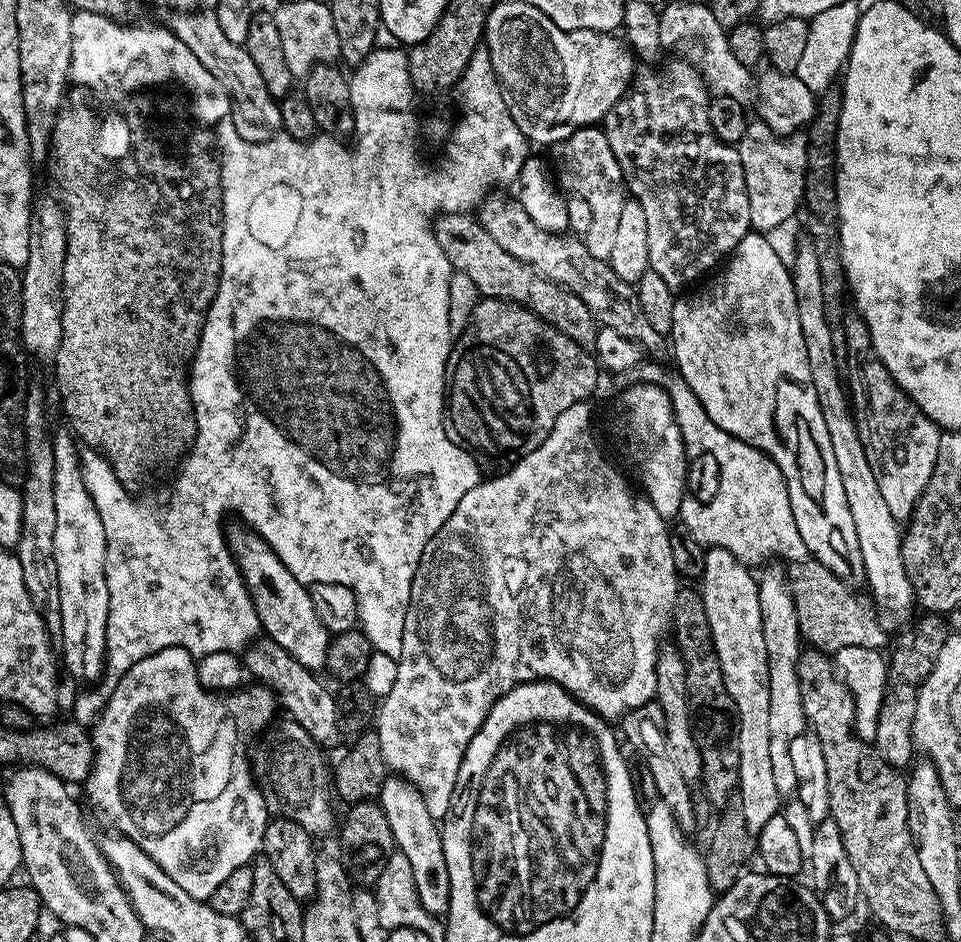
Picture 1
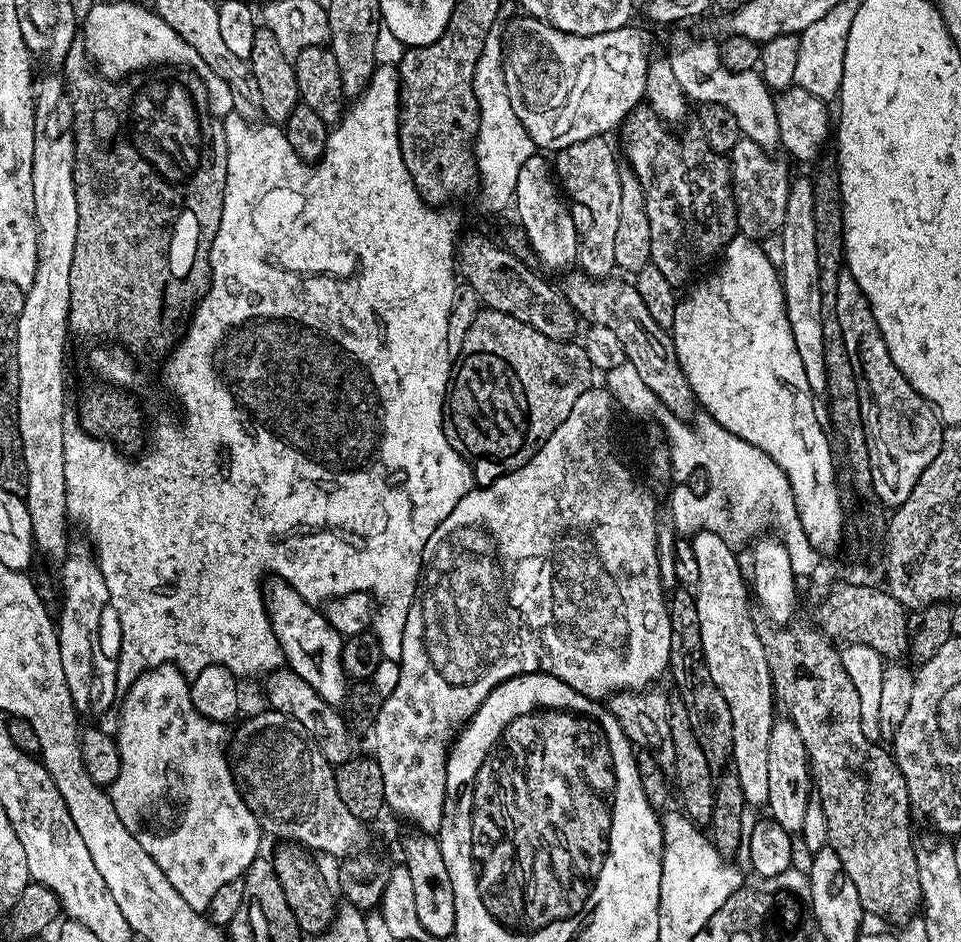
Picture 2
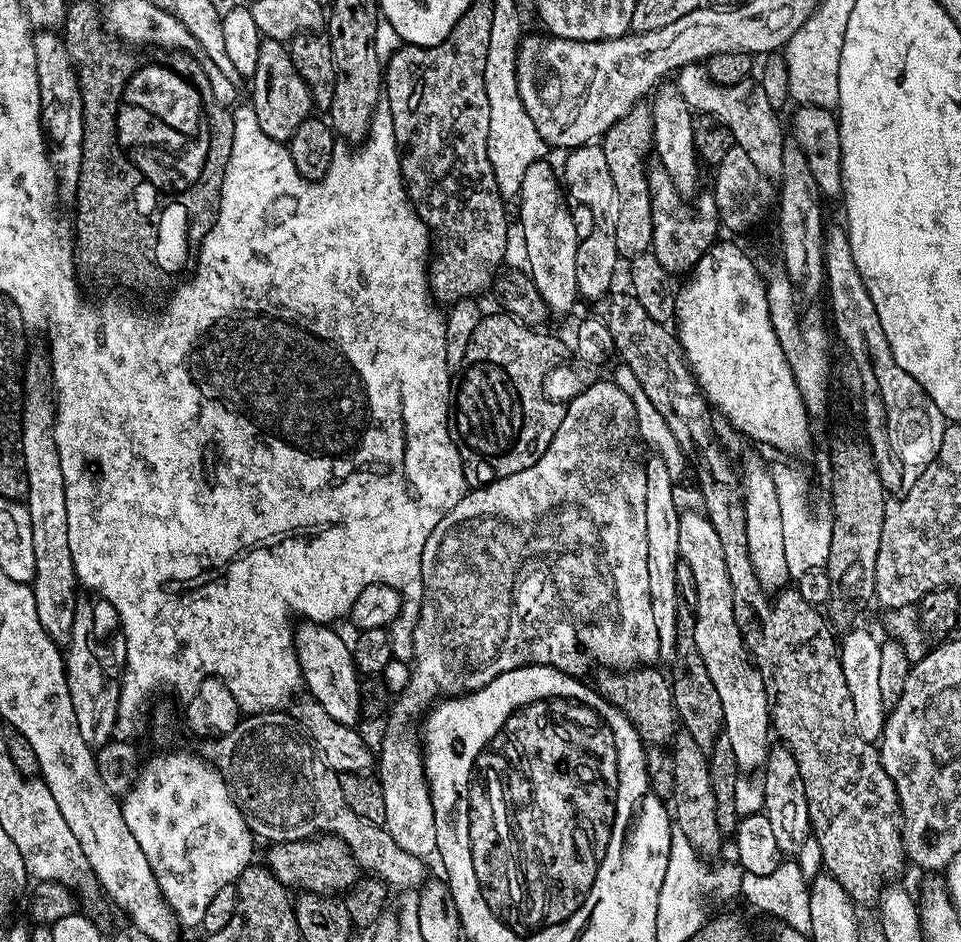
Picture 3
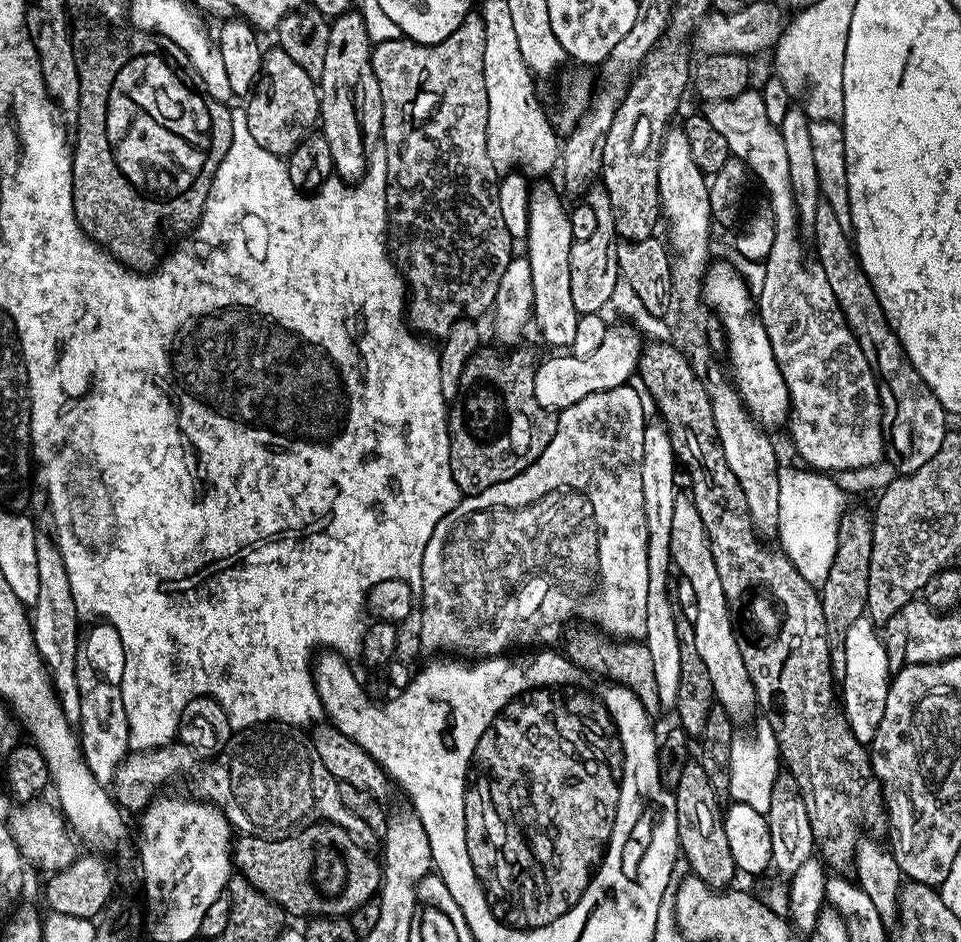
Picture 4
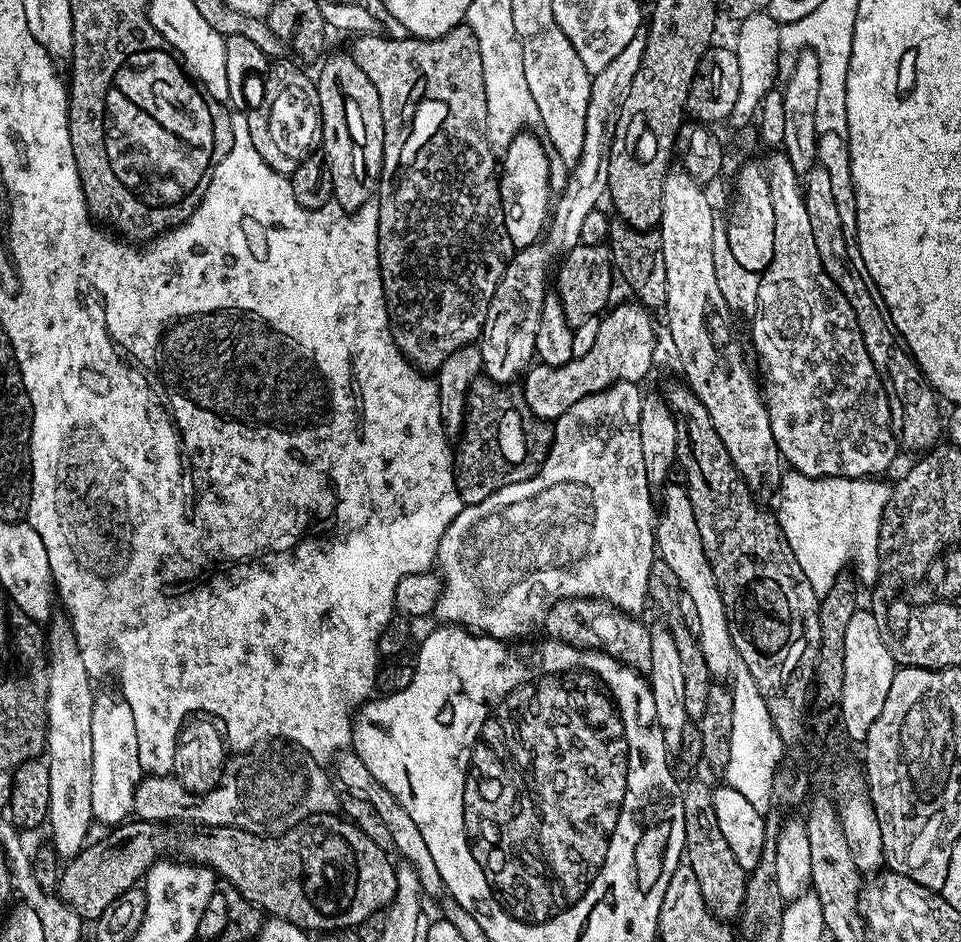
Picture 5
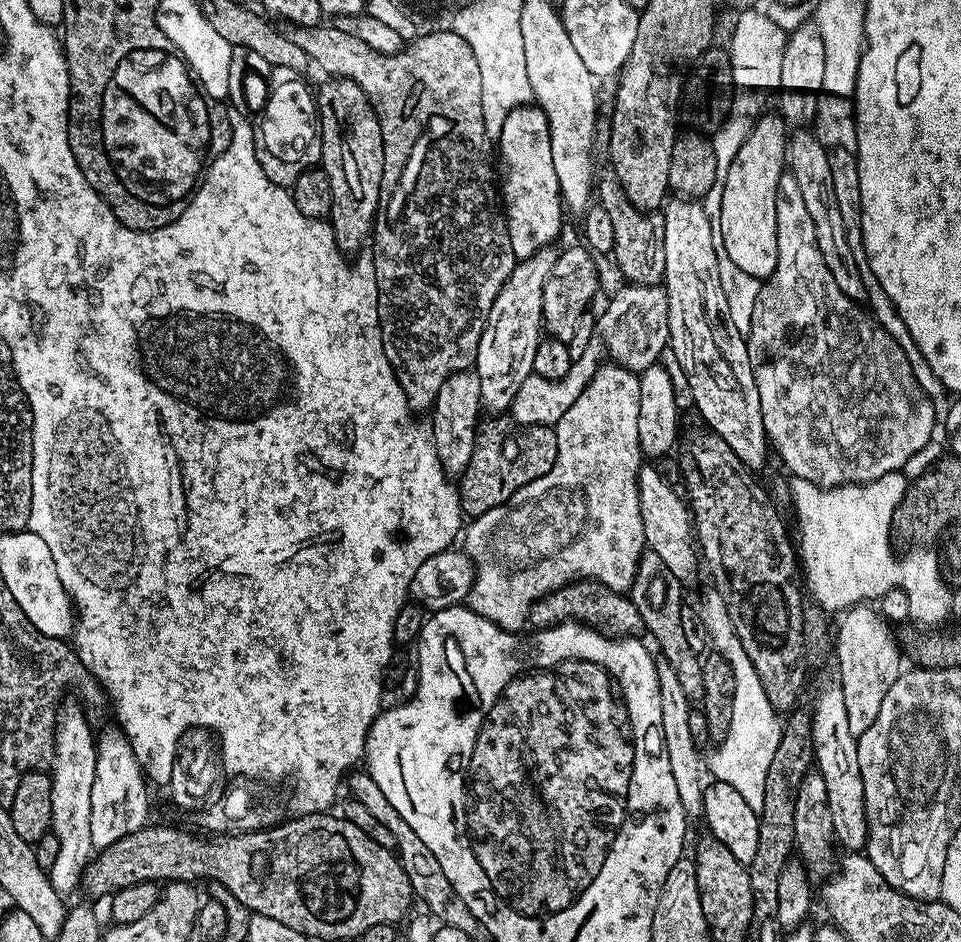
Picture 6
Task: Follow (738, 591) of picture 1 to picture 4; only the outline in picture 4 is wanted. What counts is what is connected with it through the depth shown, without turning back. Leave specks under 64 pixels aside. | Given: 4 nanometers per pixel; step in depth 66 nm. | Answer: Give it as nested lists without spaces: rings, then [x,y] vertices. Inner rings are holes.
[[[677,495],[670,546],[675,571],[680,571],[688,579],[692,596],[696,599],[694,642],[698,646],[698,658],[702,658],[702,662],[706,662],[706,670],[710,670],[715,703],[726,709],[733,721],[741,722],[747,718],[751,708],[757,707],[756,691],[746,670],[746,662],[742,662],[742,650],[738,650],[736,630],[732,627],[732,615],[726,602],[726,590],[722,590],[722,578],[718,578],[718,566],[714,566],[706,526],[702,524],[702,514],[698,514],[698,506],[691,495]]]

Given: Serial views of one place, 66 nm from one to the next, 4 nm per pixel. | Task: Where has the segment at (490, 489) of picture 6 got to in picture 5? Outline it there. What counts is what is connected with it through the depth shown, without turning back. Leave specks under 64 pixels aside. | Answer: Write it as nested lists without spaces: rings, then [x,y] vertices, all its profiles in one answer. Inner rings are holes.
[[[478,378],[468,391],[468,409],[464,412],[464,426],[458,437],[460,452],[454,456],[456,488],[460,491],[460,503],[477,504],[494,494],[502,486],[522,482],[537,472],[548,452],[552,449],[553,425],[547,420],[539,420],[524,404],[523,395],[516,396],[507,387],[498,385],[487,378]]]

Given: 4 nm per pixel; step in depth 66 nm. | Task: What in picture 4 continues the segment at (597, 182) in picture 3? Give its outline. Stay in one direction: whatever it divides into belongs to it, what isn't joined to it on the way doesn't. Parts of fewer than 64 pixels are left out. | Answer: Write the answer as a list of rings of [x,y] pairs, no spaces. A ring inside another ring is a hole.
[[[603,190],[589,191],[586,196],[588,203],[598,217],[598,230],[590,238],[575,241],[570,250],[570,296],[574,298],[576,311],[583,313],[603,313],[604,307],[612,300],[616,292],[616,283],[622,277],[618,266],[618,237],[614,226],[614,210],[610,206],[608,193]]]

